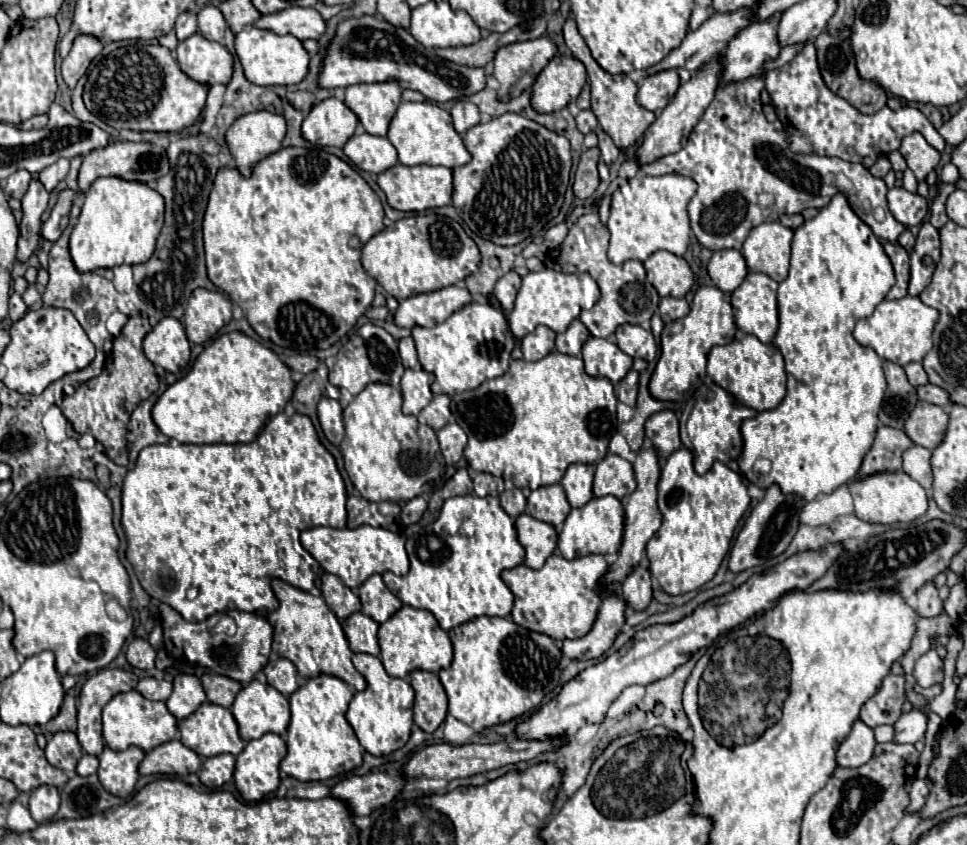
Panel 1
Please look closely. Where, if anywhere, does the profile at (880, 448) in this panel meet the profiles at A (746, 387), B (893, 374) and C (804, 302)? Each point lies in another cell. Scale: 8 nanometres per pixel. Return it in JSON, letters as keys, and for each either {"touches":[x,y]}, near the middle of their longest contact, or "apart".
{"A":"apart","B":{"touches":[892,427]},"C":{"touches":[868,451]}}

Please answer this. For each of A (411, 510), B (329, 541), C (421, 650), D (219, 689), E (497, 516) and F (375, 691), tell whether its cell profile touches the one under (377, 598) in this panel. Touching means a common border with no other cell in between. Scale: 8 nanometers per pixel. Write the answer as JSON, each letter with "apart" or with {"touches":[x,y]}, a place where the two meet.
{"A":"apart","B":{"touches":[367,578]},"C":{"touches":[392,615]},"D":"apart","E":{"touches":[391,591]},"F":"apart"}

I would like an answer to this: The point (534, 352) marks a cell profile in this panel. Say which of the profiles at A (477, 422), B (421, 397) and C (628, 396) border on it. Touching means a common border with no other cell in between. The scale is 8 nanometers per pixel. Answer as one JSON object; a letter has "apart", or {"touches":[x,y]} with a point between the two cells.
{"A":{"touches":[538,359]},"B":"apart","C":"apart"}

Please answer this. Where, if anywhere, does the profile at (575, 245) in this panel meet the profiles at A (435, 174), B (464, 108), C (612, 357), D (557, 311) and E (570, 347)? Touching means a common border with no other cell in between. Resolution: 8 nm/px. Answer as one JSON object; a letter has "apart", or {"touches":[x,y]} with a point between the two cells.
{"A":"apart","B":"apart","C":{"touches":[601,337]},"D":{"touches":[592,278]},"E":{"touches":[586,326]}}

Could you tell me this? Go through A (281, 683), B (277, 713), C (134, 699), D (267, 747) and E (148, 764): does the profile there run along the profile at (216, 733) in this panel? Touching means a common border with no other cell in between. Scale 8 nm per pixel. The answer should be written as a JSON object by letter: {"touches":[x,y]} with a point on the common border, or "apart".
{"A":"apart","B":{"touches":[237,726]},"C":{"touches":[178,729]},"D":{"touches":[241,750]},"E":{"touches":[190,748]}}

